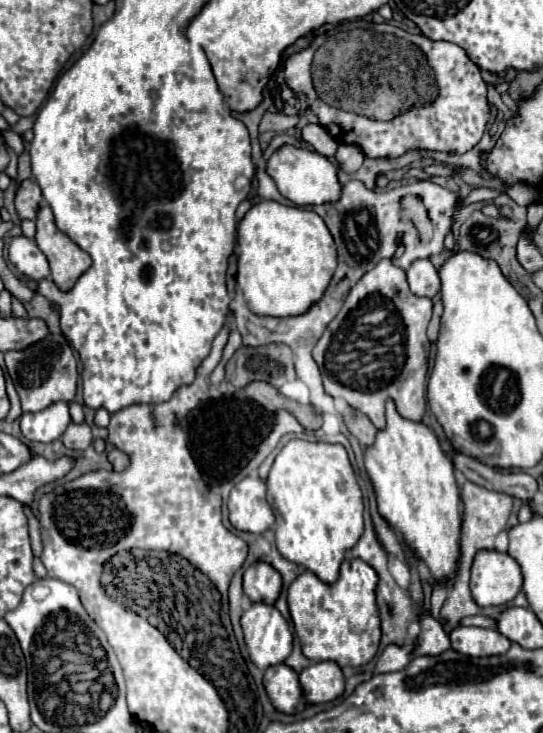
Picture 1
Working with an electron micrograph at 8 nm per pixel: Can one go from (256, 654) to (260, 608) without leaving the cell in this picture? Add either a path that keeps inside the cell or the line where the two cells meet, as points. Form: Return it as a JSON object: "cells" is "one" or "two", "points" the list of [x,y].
{"cells":"one","points":[[254,652],[260,621]]}

